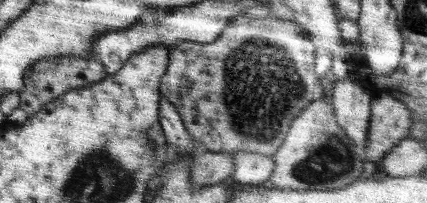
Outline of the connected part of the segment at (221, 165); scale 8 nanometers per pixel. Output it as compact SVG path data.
M208 151L191 160L191 185L205 187L232 177L234 159L231 153Z

